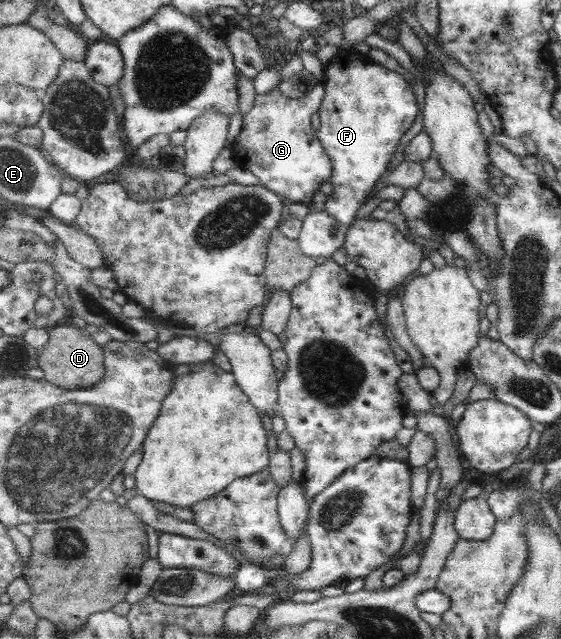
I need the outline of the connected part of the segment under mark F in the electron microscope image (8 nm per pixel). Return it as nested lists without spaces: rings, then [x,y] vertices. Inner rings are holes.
[[[342,49],[324,71],[326,96],[321,104],[320,126],[316,133],[333,164],[330,179],[333,193],[327,197],[324,211],[350,226],[375,183],[387,171],[399,139],[413,125],[421,109],[415,102],[411,83],[403,75],[373,62],[368,55]]]

